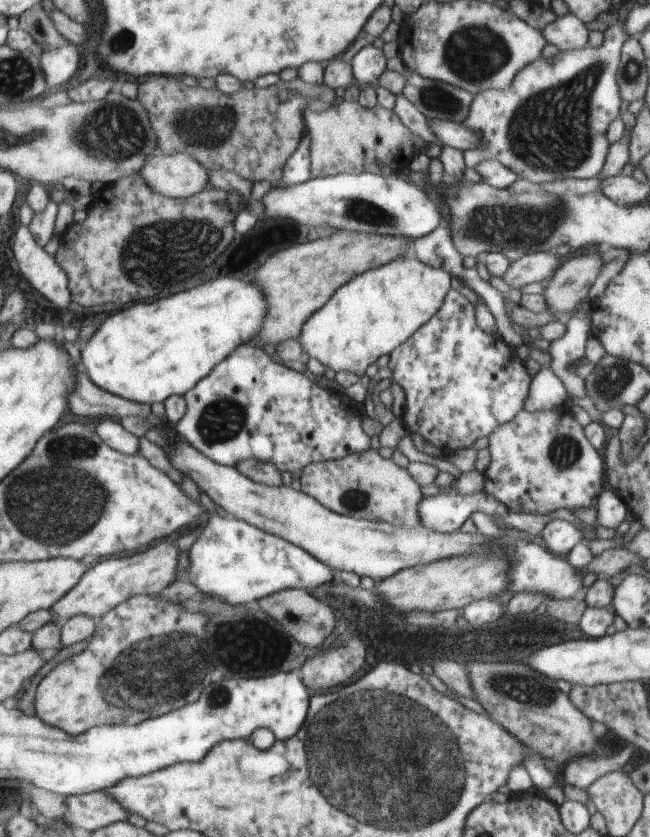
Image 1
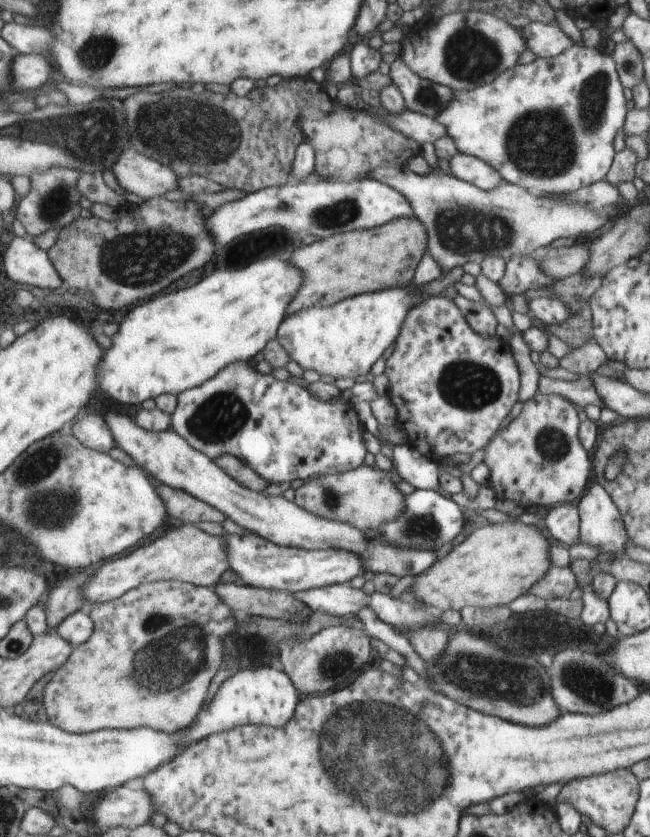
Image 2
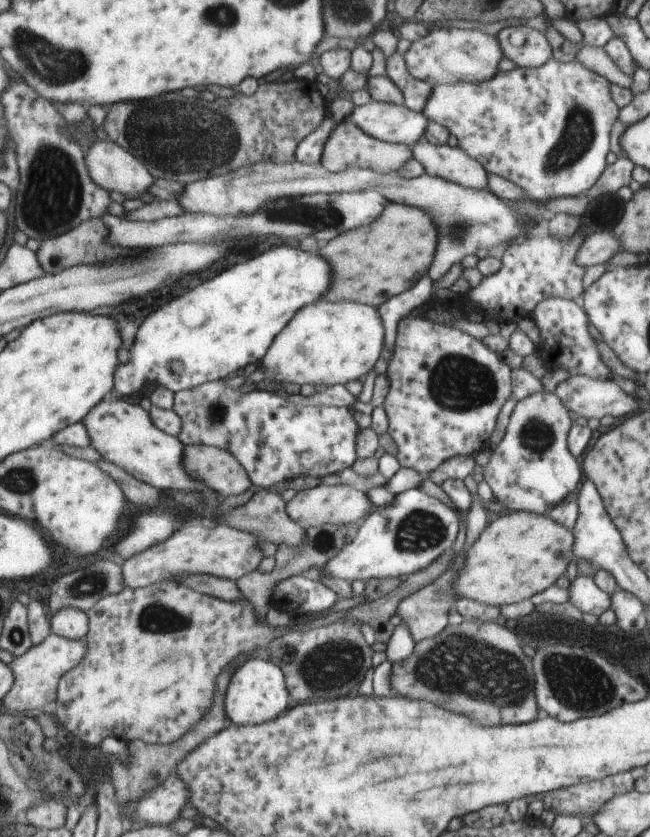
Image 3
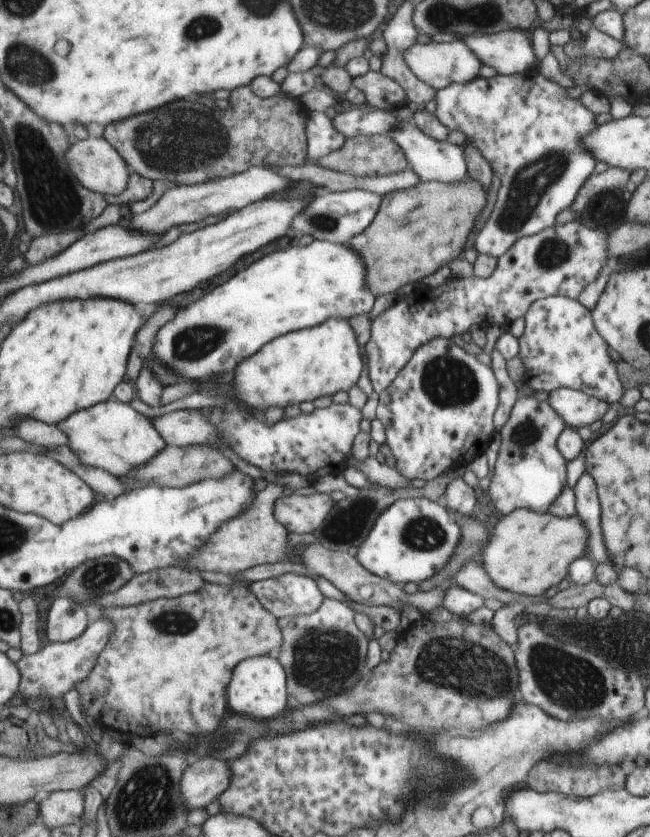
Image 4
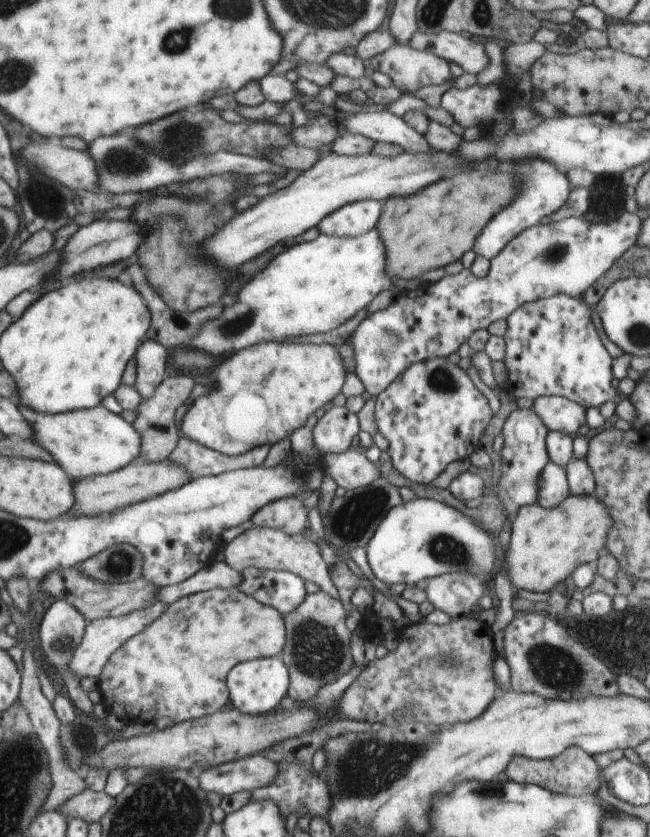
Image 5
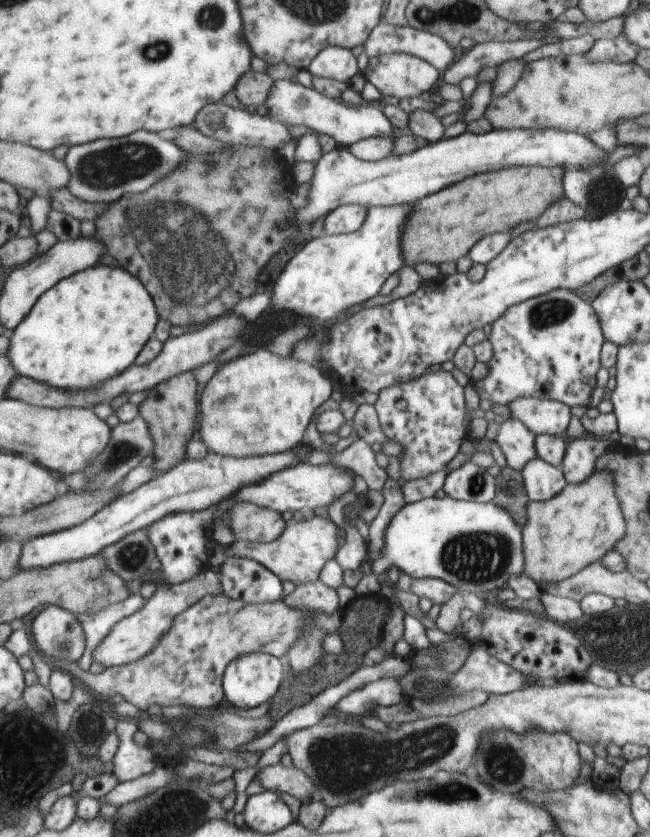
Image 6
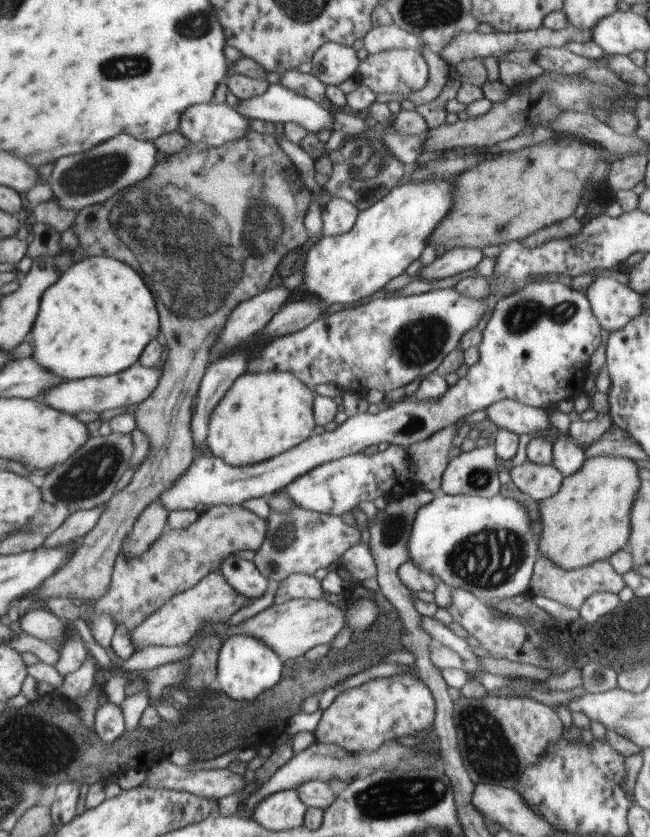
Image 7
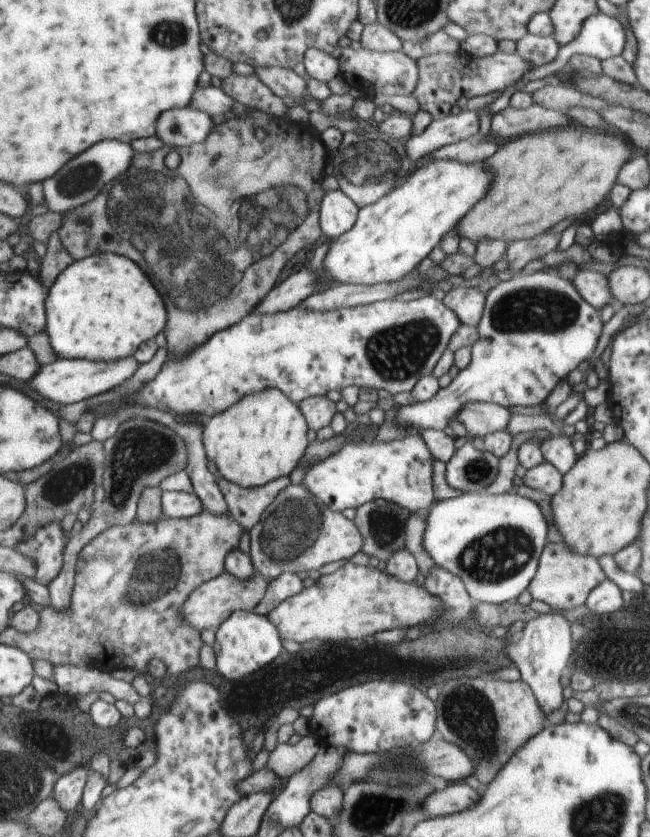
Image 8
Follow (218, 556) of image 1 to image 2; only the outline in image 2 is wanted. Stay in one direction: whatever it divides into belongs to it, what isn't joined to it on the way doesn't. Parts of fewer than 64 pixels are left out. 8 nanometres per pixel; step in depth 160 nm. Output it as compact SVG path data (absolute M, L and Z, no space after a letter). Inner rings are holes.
M254 533L244 537L222 536L227 550L229 569L232 569L246 585L263 589L284 591L294 594L298 591L315 589L335 584L344 584L365 572L365 562L360 554L347 550L306 550L285 547L270 542Z

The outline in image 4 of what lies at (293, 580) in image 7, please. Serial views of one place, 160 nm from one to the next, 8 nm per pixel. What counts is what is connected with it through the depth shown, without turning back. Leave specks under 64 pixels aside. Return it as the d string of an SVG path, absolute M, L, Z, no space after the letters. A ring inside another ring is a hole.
M326 597L312 614L297 617L282 617L280 630L283 643L276 656L287 674L287 693L294 702L311 705L320 698L348 690L360 677L368 672L366 652L369 639L356 626L354 610L346 603Z

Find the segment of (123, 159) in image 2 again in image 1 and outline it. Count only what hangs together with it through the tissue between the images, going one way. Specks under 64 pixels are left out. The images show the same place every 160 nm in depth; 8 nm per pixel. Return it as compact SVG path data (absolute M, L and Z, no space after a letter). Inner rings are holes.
M158 150L144 159L137 172L149 189L171 199L188 199L208 187L208 170L186 153L165 155Z

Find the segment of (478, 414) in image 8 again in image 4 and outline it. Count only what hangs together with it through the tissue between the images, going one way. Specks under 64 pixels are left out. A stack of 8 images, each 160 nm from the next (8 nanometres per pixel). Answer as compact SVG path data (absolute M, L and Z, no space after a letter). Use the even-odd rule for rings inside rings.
M559 388L549 393L546 401L565 422L566 426L578 429L600 420L610 407L608 403L589 394L569 388Z

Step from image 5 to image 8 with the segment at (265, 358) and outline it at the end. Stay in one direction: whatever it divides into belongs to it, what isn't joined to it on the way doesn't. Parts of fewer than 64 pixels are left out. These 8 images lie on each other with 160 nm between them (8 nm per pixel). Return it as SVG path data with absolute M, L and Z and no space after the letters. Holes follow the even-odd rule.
M264 389L256 394L247 394L228 410L206 419L203 424L202 444L208 460L216 464L218 472L232 484L252 489L261 487L289 474L299 465L307 449L308 425L298 405L281 390Z

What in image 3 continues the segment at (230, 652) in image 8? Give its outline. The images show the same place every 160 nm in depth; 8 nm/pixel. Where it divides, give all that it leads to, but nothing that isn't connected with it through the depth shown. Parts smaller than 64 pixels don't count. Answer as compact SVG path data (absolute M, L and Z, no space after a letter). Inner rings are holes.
M265 656L243 661L234 672L225 694L225 714L238 726L272 722L290 706L290 694L282 670Z

